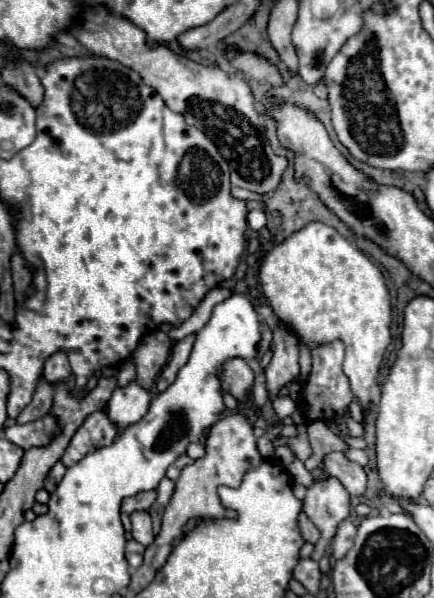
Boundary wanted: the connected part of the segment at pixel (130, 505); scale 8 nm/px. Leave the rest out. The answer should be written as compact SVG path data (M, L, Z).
M155 489L149 491L149 493L139 493L139 495L135 495L135 497L127 497L127 499L123 501L121 511L125 511L125 513L133 513L133 511L149 511L149 507L153 505L155 497L157 497L157 491L155 491Z

